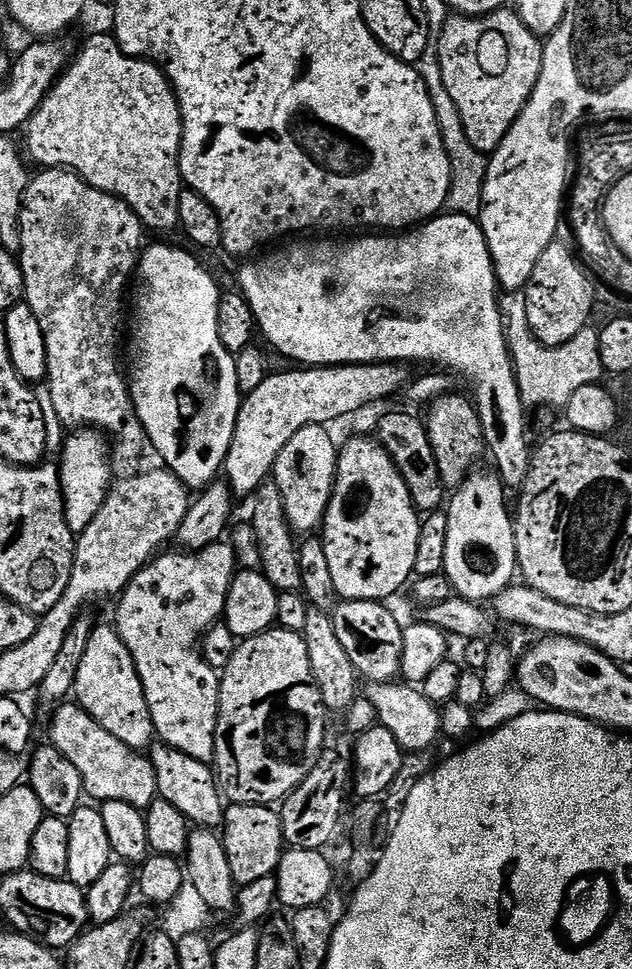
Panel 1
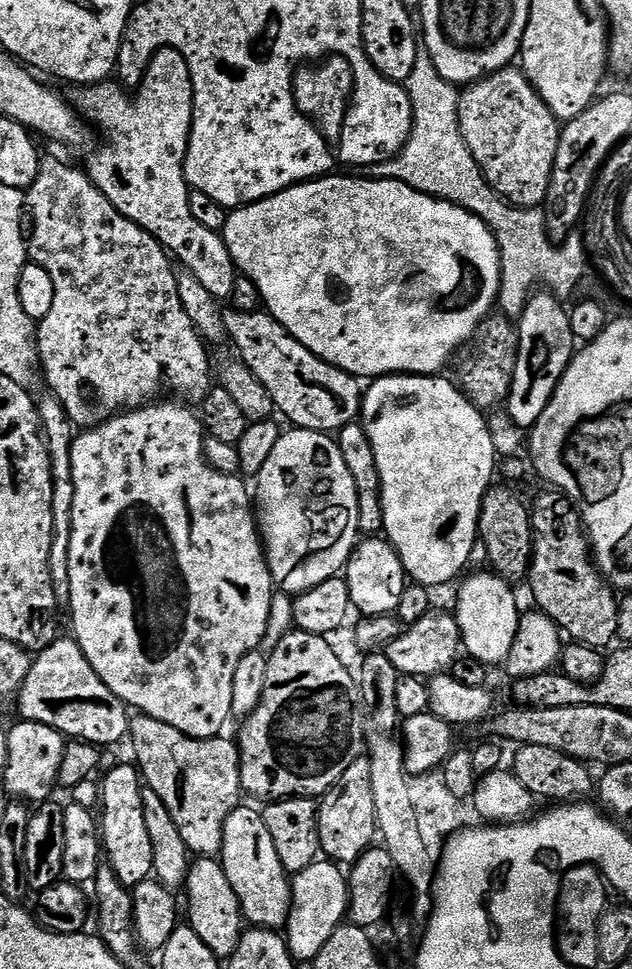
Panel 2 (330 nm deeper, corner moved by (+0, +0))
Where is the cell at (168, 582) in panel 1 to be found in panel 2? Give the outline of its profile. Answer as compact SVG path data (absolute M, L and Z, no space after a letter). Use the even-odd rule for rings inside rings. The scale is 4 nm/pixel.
M149 402L117 414L103 424L81 431L72 441L70 466L74 474L74 518L70 534L70 631L90 666L94 666L94 674L98 674L98 678L102 678L102 682L106 682L106 686L110 686L110 690L114 690L117 698L129 709L158 718L158 722L166 722L166 726L174 726L174 730L187 736L210 740L223 733L220 731L224 723L232 716L234 670L238 670L238 662L242 662L246 654L257 651L266 634L274 585L249 485L247 488L239 475L227 476L212 468L204 454L204 421L193 409L192 412L188 409L191 407L187 403L160 403Z

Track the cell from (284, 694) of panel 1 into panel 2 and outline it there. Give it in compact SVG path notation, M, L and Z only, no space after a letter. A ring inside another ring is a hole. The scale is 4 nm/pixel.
M291 630L285 634L272 652L267 653L266 690L256 703L255 710L243 717L240 728L240 786L245 793L263 802L286 800L289 796L323 797L346 774L350 762L365 751L365 737L356 736L358 684L348 673L340 656L323 636Z

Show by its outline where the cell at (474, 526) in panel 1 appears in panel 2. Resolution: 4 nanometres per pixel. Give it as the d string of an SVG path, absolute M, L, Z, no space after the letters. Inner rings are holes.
M485 570L472 576L460 588L454 615L460 627L462 648L467 655L489 666L503 665L516 641L520 629L522 608L516 605L513 585Z

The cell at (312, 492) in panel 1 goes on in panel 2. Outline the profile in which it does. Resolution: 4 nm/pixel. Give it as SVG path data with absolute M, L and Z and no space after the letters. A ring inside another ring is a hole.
M293 427L278 438L266 466L254 480L254 504L258 509L258 527L268 557L273 585L289 594L309 592L322 582L339 577L345 571L352 551L362 533L358 526L358 494L354 478L342 458L342 450L331 435Z

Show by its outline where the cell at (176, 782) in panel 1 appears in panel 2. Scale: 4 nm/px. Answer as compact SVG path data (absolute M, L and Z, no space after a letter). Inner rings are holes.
M238 806L226 818L218 859L226 870L226 878L230 878L230 886L234 886L234 894L238 894L245 921L257 928L280 930L287 925L292 909L292 880L278 858L263 815L244 807Z

